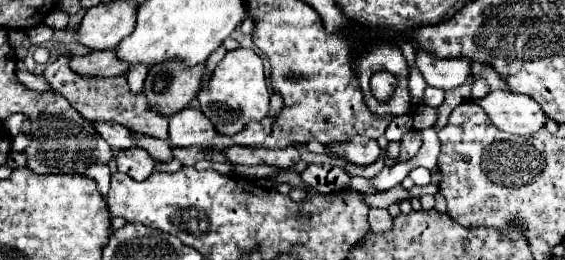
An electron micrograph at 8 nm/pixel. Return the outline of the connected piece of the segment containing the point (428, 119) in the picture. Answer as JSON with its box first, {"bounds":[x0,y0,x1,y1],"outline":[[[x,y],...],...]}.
{"bounds":[414,105,438,131],"outline":[[[422,105],[422,107],[414,113],[414,129],[422,131],[422,129],[426,129],[426,127],[432,127],[432,125],[436,123],[436,119],[438,119],[436,109]]]}

